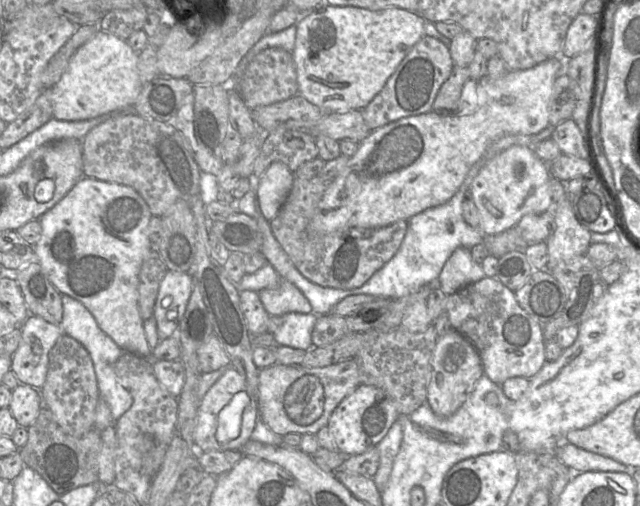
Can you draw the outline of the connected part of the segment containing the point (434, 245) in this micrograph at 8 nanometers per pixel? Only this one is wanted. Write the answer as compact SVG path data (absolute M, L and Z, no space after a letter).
M480 165L470 169L462 185L445 204L429 208L408 220L408 229L397 253L362 286L357 293L378 298L400 299L425 285L435 284L452 253L458 247L471 249L483 243L484 235L479 229L470 226L463 218L462 203L464 194L478 174Z

